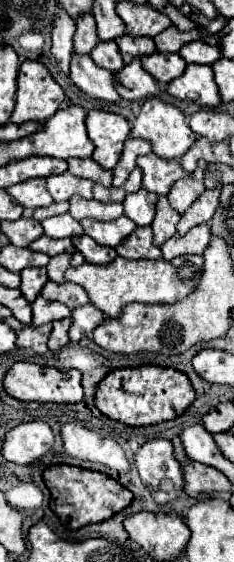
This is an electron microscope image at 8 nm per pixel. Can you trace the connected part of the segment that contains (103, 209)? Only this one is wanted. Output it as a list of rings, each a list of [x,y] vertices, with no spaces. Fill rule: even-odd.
[[[80,196],[70,198],[70,216],[74,220],[94,218],[100,222],[116,220],[122,216],[122,204],[102,204],[96,200],[84,200]]]

